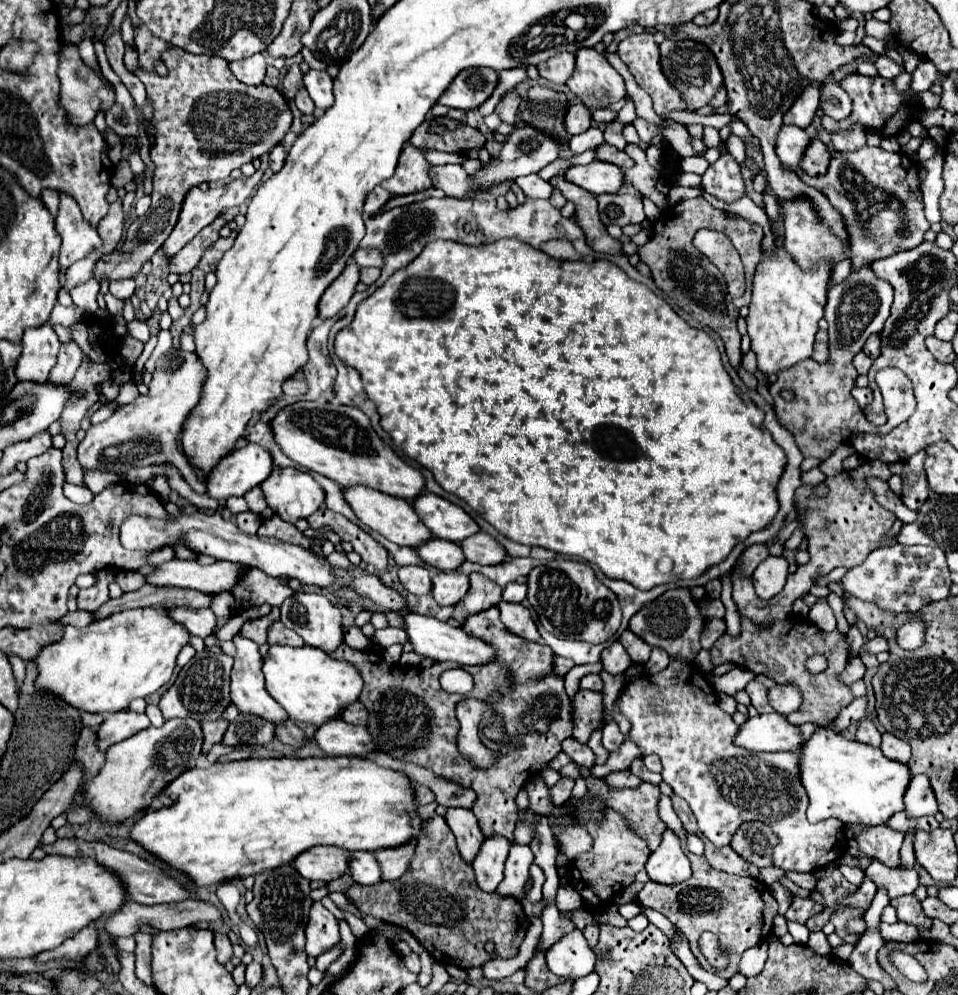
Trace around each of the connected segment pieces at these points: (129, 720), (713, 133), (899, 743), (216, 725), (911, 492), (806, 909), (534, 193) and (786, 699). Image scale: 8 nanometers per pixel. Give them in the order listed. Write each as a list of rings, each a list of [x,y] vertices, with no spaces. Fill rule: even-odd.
[[[120,710],[120,712],[108,714],[104,724],[98,730],[100,750],[106,752],[110,744],[122,742],[148,726],[150,726],[150,720],[146,714],[136,714],[132,710]]]
[[[704,126],[702,141],[708,147],[717,146],[720,143],[719,131],[710,126]]]
[[[882,734],[882,744],[880,744],[882,752],[898,762],[908,762],[910,760],[910,744],[906,744],[904,740],[892,736],[892,734]]]
[[[218,718],[218,720],[214,720],[214,722],[202,722],[200,726],[202,726],[202,732],[204,732],[202,754],[206,756],[206,754],[208,754],[208,750],[210,750],[214,744],[222,742],[222,736],[224,736],[224,732],[226,732],[228,722],[226,722],[226,720],[222,720],[222,718]]]
[[[924,450],[910,456],[904,462],[904,470],[900,474],[900,478],[902,478],[900,498],[902,498],[904,506],[910,510],[916,510],[922,504],[922,500],[926,498],[926,494],[930,492],[922,464],[924,464]]]
[[[794,898],[792,906],[788,908],[788,912],[786,912],[784,916],[786,916],[788,920],[806,924],[808,918],[812,918],[814,914],[820,914],[820,912],[822,912],[822,906],[816,904],[814,900],[810,900],[810,898]]]
[[[532,174],[532,178],[522,178],[522,180],[516,180],[516,184],[524,190],[526,196],[530,198],[544,198],[548,200],[550,194],[554,192],[554,188],[550,186],[550,182],[542,180],[538,174]]]
[[[778,684],[778,686],[770,688],[770,692],[768,692],[768,702],[770,702],[770,706],[772,706],[778,714],[788,716],[790,712],[794,712],[794,710],[800,708],[802,696],[800,696],[798,688],[794,688],[794,686],[790,686],[790,684]]]

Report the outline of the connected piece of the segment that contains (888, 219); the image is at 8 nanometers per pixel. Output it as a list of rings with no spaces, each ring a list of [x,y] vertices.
[[[872,146],[856,152],[832,152],[828,170],[822,176],[808,176],[804,170],[788,168],[786,164],[782,164],[782,168],[798,174],[820,192],[826,192],[830,204],[842,212],[850,234],[852,268],[862,268],[882,256],[916,248],[930,228],[924,218],[918,164],[904,152],[890,154]]]

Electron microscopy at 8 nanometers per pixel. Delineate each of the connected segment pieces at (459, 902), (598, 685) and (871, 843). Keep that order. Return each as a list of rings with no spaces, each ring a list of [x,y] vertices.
[[[434,816],[424,824],[424,834],[416,844],[416,854],[408,866],[406,876],[372,886],[352,884],[344,894],[364,914],[414,934],[414,938],[426,948],[426,952],[430,952],[430,956],[434,956],[436,962],[454,964],[464,970],[482,966],[488,960],[488,952],[484,950],[488,940],[494,942],[496,954],[500,958],[514,958],[530,926],[528,916],[540,918],[544,910],[542,900],[536,904],[526,898],[516,902],[514,898],[498,898],[496,892],[482,892],[476,884],[472,866],[462,860],[454,834],[440,816]]]
[[[588,674],[588,676],[582,678],[580,686],[582,686],[584,690],[598,690],[598,692],[602,692],[602,686],[604,686],[604,684],[602,684],[600,676],[596,676],[596,674]]]
[[[890,826],[866,828],[858,834],[856,842],[860,850],[860,870],[866,870],[872,860],[878,860],[888,868],[900,868],[900,846],[904,842],[902,832],[892,830]]]

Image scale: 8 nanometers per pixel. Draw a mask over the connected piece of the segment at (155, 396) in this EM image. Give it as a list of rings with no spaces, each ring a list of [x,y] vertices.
[[[170,350],[158,362],[156,370],[152,372],[152,382],[148,384],[148,394],[140,394],[130,404],[118,406],[110,418],[100,424],[92,424],[78,446],[78,462],[84,468],[102,468],[108,472],[120,472],[122,460],[122,474],[136,466],[152,466],[152,464],[174,464],[192,486],[194,492],[205,494],[206,485],[196,478],[192,472],[186,456],[178,448],[178,434],[182,430],[182,422],[186,420],[188,412],[200,400],[200,386],[206,378],[206,370],[196,354]]]

